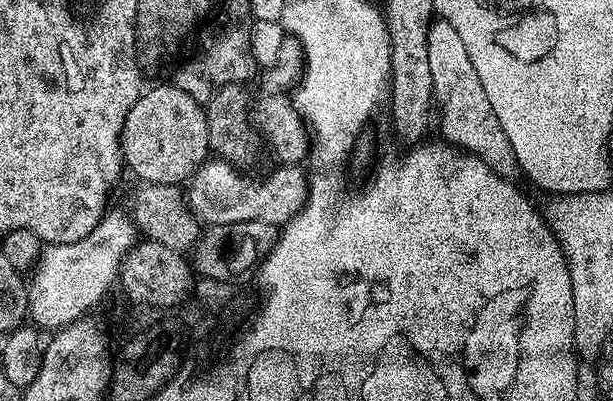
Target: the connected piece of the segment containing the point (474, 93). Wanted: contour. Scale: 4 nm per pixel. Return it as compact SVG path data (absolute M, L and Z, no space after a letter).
M432 20L429 24L427 56L430 59L430 73L433 81L432 96L435 109L440 109L440 130L443 141L476 155L501 176L511 175L518 163L512 149L511 139L501 124L500 118L494 116L492 102L482 89L482 80L478 80L478 68L470 64L466 44L458 36L458 28L452 22Z

